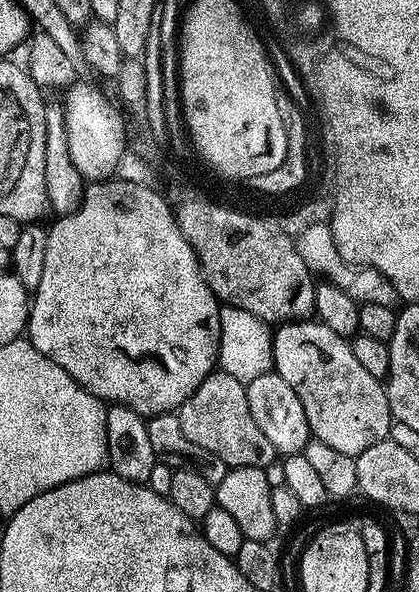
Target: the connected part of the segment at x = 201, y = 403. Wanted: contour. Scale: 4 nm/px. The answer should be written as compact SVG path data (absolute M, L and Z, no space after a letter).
M222 370L210 372L205 382L201 382L201 386L197 386L197 390L193 390L190 398L179 407L177 415L181 430L185 430L185 438L217 454L228 469L253 466L265 470L276 463L277 453L273 442L265 438L261 426L257 426L253 413L249 411L247 385L233 378L233 374L225 374Z

